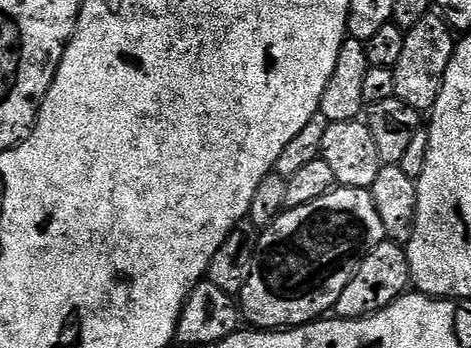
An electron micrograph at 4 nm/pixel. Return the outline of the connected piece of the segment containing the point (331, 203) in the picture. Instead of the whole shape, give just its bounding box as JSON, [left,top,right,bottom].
[239,186,386,331]

